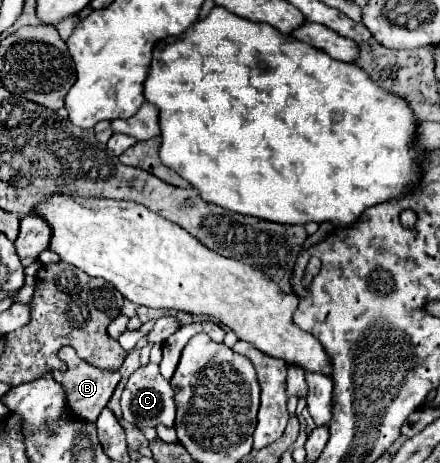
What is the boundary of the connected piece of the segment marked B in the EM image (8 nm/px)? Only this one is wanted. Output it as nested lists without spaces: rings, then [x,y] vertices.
[[[61,348],[61,350],[59,350],[59,358],[65,360],[69,368],[67,368],[65,372],[59,372],[59,370],[57,370],[53,376],[65,386],[67,404],[69,404],[71,412],[73,412],[75,416],[83,418],[83,420],[95,422],[97,416],[99,416],[99,412],[107,406],[107,402],[109,402],[109,398],[111,398],[111,394],[113,394],[113,390],[115,390],[115,386],[117,386],[117,382],[121,380],[121,372],[119,372],[119,370],[111,372],[111,370],[95,368],[93,364],[87,364],[85,360],[81,360],[81,358],[75,354],[73,348]]]

